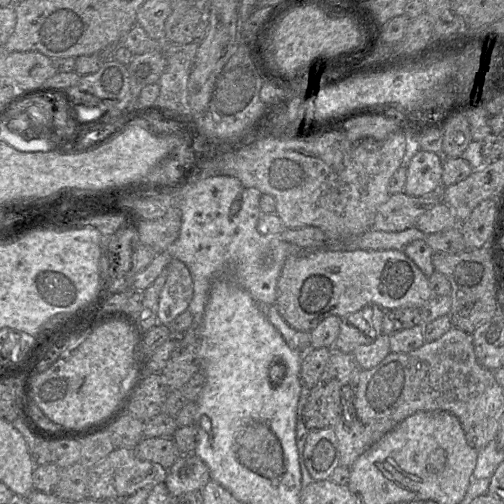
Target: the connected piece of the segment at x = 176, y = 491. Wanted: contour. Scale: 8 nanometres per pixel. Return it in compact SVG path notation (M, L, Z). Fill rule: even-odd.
M194 453L181 454L165 472L164 484L173 496L201 491L209 482L206 464Z

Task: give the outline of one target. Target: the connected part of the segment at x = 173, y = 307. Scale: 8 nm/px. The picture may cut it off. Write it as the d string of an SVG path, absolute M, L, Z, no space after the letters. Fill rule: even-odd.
M178 259L167 266L168 276L162 288L158 305L158 323L168 325L188 310L193 297L193 280L189 269Z

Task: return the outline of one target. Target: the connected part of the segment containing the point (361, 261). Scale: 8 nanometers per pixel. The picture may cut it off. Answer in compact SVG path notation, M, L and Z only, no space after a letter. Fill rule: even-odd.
M318 249L302 250L299 255L292 255L287 258L282 268L277 283L277 293L274 305L278 309L283 319L295 330L302 332L311 332L318 324L329 316L345 317L351 313L357 312L367 305L375 305L386 310L398 308L420 308L432 298L432 291L429 287L428 277L417 267L417 265L405 255L403 250L362 250L362 249Z

